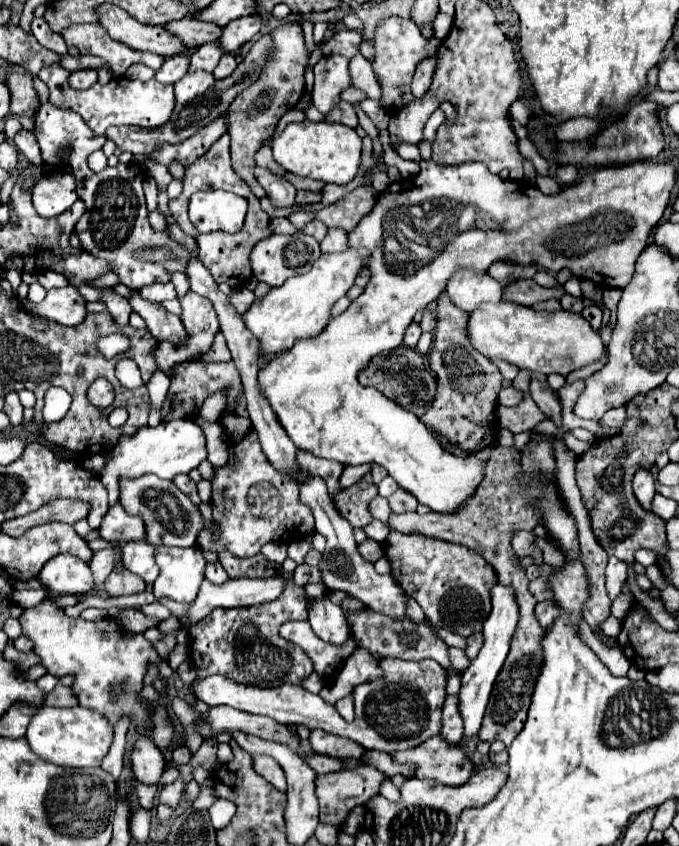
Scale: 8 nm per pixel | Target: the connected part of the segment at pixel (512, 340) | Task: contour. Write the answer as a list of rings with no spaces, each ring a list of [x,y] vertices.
[[[482,305],[470,313],[468,335],[472,345],[490,359],[502,359],[518,369],[530,369],[544,375],[568,375],[590,363],[596,363],[604,353],[604,343],[592,325],[572,311],[532,311],[530,307],[512,305]]]

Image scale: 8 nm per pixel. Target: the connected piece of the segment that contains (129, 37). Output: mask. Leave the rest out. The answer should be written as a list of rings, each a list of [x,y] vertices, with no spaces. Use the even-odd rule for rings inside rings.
[[[102,5],[98,9],[100,25],[104,25],[110,33],[112,39],[138,49],[138,51],[152,51],[164,57],[174,57],[180,53],[190,53],[188,49],[176,35],[166,31],[162,25],[152,27],[152,25],[142,25],[134,21],[124,9],[114,7],[114,5]]]

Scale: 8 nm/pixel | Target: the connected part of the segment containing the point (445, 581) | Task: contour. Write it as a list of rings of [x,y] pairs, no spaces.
[[[390,531],[384,541],[384,555],[390,561],[394,581],[406,595],[414,597],[422,607],[426,621],[470,637],[474,631],[482,631],[482,623],[490,613],[490,589],[498,581],[488,561],[466,549],[464,545],[428,539],[424,535],[402,535]]]

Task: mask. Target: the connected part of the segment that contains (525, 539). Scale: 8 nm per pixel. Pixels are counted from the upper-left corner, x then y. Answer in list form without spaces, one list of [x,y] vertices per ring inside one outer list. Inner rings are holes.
[[[520,531],[512,539],[512,547],[514,547],[516,555],[520,555],[520,557],[532,555],[532,557],[538,559],[538,557],[542,557],[542,551],[534,545],[534,541],[536,541],[536,535],[532,531]]]

